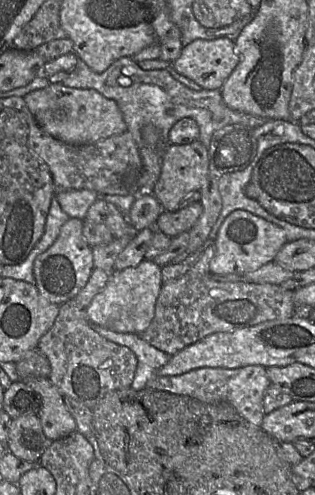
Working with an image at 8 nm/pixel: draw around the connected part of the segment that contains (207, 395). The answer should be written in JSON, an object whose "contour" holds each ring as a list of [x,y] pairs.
{"contour":[[[250,365],[236,369],[206,367],[181,375],[156,376],[148,382],[147,388],[189,396],[204,403],[229,404],[251,424],[261,427],[265,416],[263,400],[270,385],[266,368],[261,365]]]}

